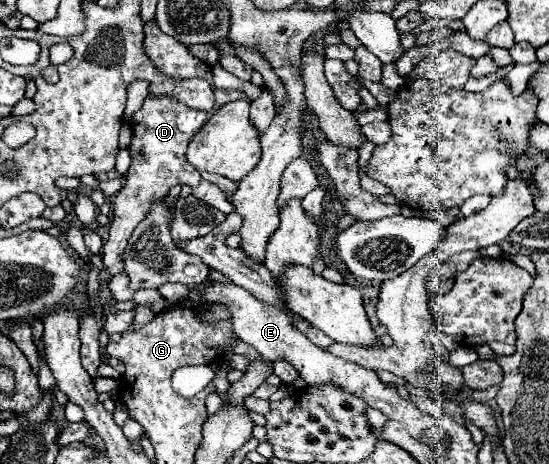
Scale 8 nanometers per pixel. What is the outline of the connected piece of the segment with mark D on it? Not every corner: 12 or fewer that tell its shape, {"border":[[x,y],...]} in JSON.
{"border":[[151,96],[133,114],[133,162],[115,194],[103,264],[123,272],[131,232],[171,186],[233,212],[185,158],[211,112]]}

